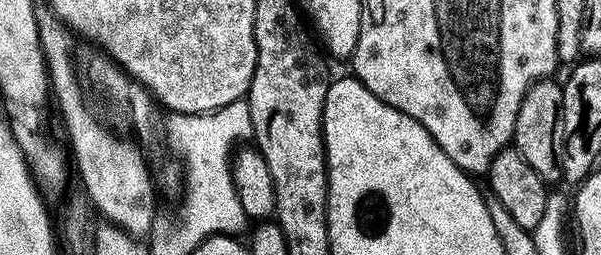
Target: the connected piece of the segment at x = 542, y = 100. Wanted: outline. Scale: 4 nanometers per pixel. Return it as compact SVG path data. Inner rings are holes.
M543 80L531 87L522 103L515 130L514 146L525 157L525 161L537 170L538 175L549 185L563 178L563 156L565 152L564 86L556 80Z

